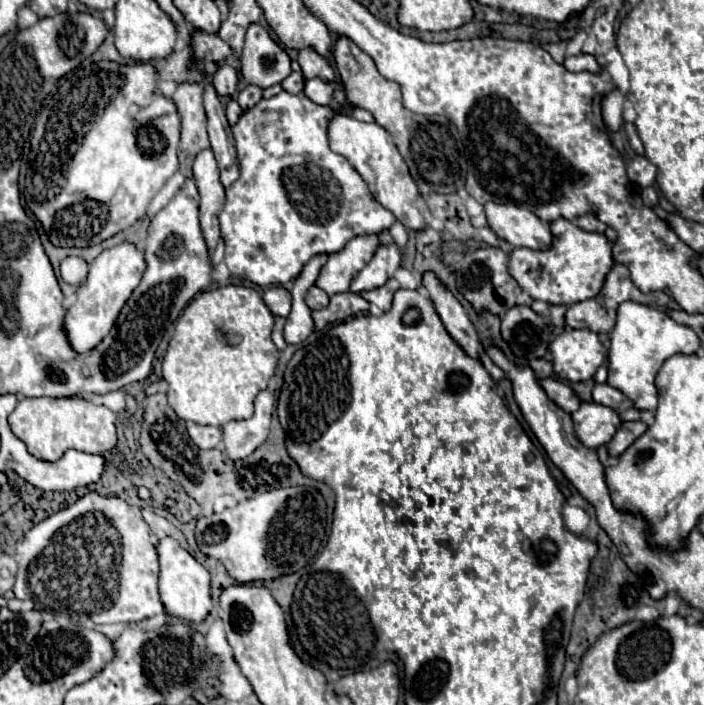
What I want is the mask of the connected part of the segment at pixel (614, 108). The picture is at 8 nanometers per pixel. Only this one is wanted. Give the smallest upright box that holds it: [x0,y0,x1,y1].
[602,89,626,131]

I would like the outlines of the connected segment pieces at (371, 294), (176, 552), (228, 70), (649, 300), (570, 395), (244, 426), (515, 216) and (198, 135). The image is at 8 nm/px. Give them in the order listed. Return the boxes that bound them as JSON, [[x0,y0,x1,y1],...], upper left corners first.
[[362,279,400,311],[158,537,212,623],[212,65,238,97],[566,261,668,335],[540,377,580,413],[222,391,274,461],[484,203,552,249],[172,83,210,157]]

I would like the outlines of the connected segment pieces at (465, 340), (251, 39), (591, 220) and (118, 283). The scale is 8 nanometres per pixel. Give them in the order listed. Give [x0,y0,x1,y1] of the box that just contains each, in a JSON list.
[[424,273,482,359],[240,23,292,89],[578,215,606,233],[62,243,146,353]]

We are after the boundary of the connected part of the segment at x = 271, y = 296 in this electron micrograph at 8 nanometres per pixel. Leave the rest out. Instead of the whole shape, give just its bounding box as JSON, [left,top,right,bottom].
[264,287,292,317]

